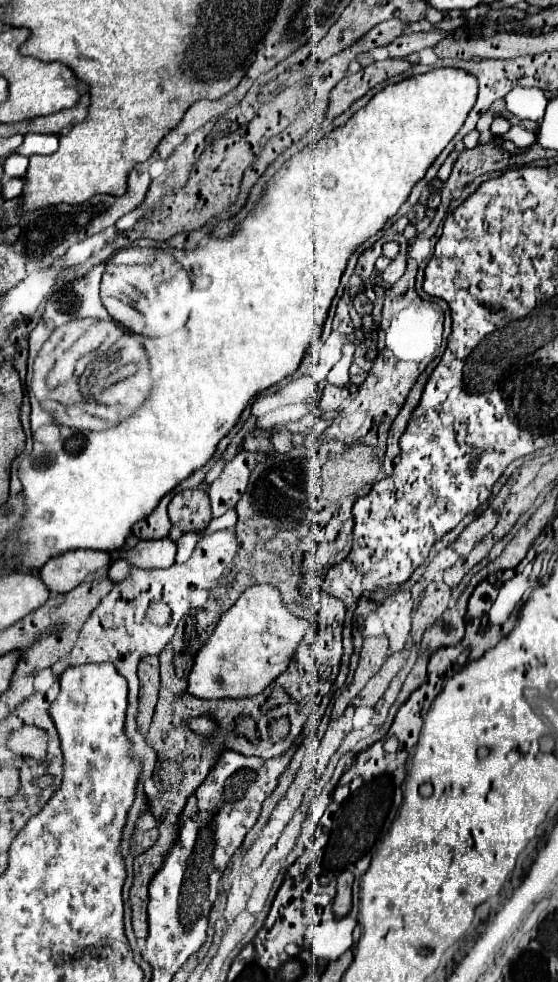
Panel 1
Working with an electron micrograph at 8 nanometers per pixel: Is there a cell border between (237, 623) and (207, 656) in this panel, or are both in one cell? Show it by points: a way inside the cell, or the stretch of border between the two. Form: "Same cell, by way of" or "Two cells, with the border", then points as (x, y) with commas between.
Same cell, by way of (228, 643)

